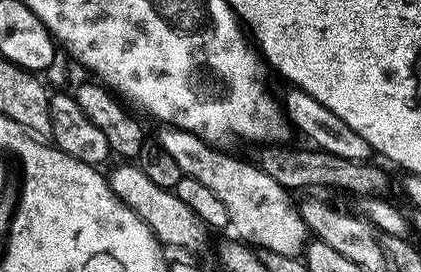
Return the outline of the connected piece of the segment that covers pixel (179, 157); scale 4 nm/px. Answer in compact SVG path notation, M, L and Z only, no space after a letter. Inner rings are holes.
M166 124L158 127L157 141L178 166L184 176L193 180L201 180L205 188L209 188L225 204L225 212L229 212L230 229L240 243L259 250L281 252L285 256L297 256L302 253L309 236L306 224L301 220L298 207L292 202L288 191L281 184L267 176L255 163L246 158L234 158L218 145L205 138L199 138L193 132L185 132L176 126Z

